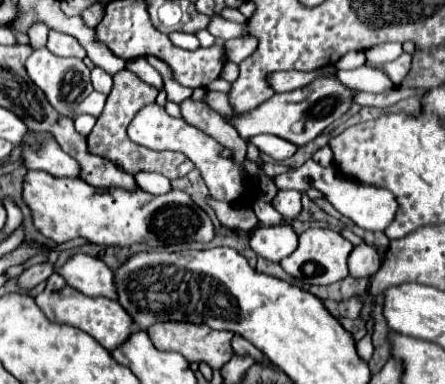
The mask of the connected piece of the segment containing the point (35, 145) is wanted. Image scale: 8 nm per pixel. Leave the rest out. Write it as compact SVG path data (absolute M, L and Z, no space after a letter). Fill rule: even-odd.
M27 131L21 143L21 163L25 169L47 171L55 177L79 177L79 163L61 151L55 139L37 139L33 131Z

